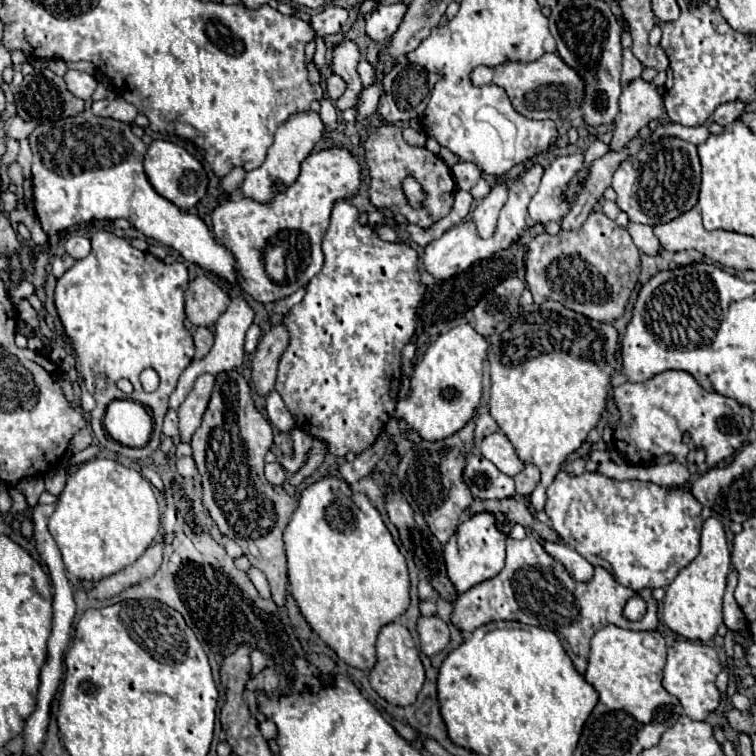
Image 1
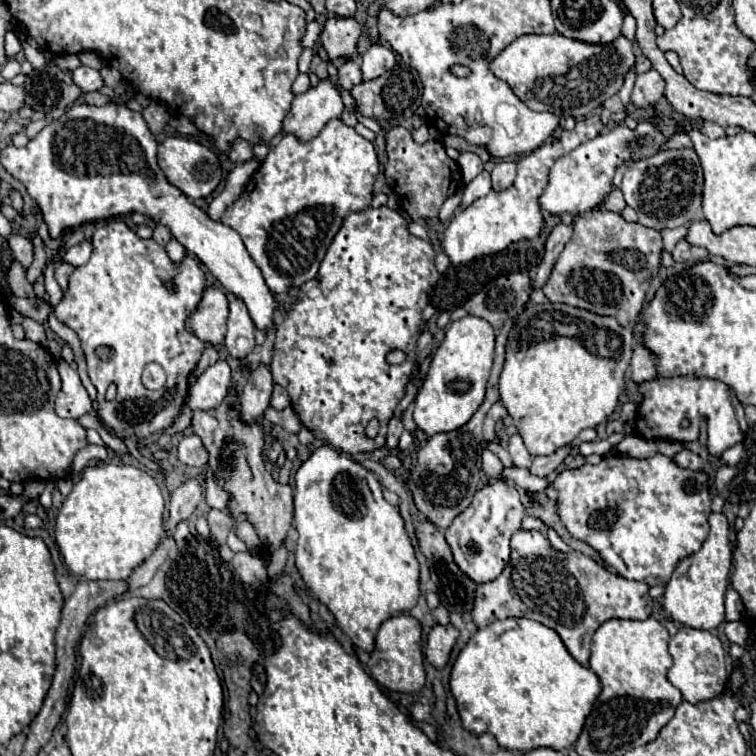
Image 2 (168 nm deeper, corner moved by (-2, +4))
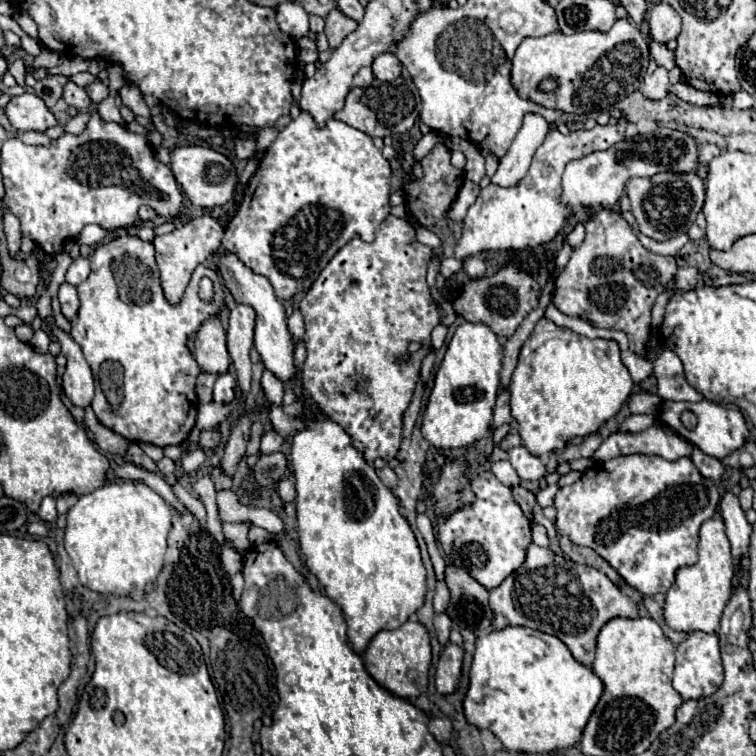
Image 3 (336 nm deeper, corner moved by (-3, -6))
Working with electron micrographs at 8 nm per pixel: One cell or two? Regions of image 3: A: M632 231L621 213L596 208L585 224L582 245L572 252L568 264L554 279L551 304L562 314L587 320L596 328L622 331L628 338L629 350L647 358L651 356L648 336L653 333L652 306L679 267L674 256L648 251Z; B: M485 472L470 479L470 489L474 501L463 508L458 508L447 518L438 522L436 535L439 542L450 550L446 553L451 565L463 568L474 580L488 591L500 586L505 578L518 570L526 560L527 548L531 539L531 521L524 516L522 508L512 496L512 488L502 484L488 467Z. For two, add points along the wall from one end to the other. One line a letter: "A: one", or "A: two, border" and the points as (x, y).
A: one
B: one

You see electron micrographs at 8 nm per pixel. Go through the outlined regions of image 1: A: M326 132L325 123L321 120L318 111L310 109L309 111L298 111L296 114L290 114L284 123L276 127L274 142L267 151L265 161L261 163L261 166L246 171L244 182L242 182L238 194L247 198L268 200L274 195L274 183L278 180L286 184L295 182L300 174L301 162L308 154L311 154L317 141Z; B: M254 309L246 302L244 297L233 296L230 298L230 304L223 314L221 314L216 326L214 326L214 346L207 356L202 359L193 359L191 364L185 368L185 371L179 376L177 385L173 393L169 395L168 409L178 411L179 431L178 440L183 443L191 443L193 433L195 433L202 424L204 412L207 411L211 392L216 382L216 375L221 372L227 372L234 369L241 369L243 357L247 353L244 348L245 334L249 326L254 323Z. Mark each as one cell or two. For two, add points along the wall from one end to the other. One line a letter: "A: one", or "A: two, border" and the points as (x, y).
A: one
B: two, border (215, 375), (204, 372), (194, 382), (188, 394), (177, 408), (178, 410)

